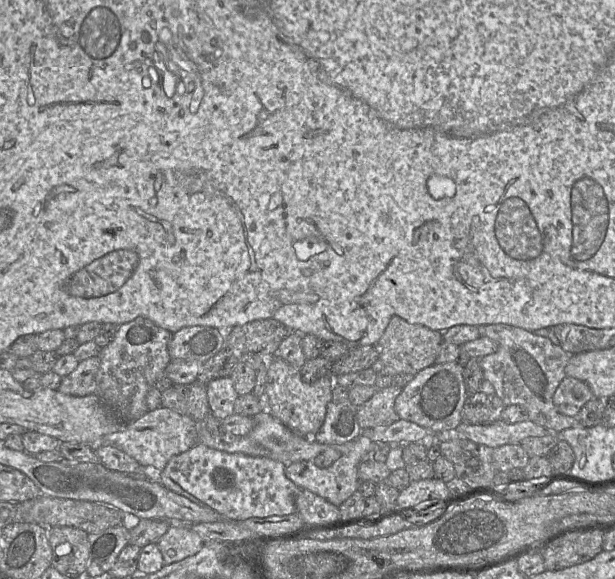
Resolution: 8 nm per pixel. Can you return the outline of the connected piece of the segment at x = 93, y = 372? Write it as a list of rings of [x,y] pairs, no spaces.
[[[99,355],[85,359],[79,363],[73,372],[62,379],[57,390],[63,394],[75,397],[95,394],[99,369]]]

